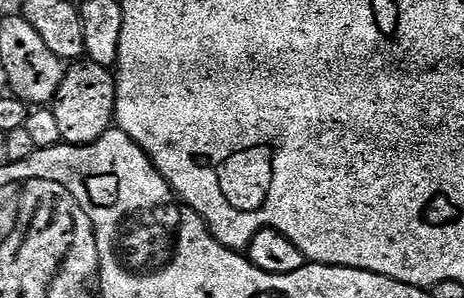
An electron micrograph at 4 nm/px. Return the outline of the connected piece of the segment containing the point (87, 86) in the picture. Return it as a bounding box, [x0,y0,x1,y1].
[51,59,117,145]

